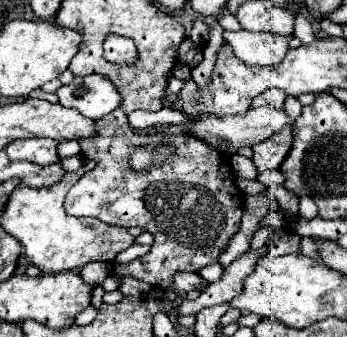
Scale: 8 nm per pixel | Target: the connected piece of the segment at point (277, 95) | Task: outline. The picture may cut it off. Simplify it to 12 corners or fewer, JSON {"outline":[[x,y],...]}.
{"outline":[[267,89],[257,95],[251,107],[271,105],[283,109],[285,91]]}

